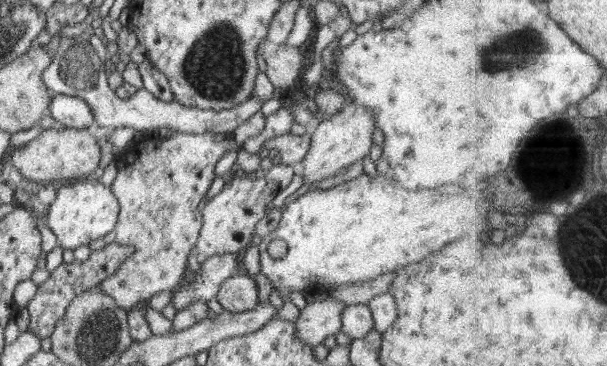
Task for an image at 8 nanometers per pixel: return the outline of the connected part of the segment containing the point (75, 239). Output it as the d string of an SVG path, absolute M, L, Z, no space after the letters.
M84 179L71 180L57 185L56 198L47 210L45 222L57 237L61 248L74 251L111 233L117 225L119 210L119 202L109 186Z

